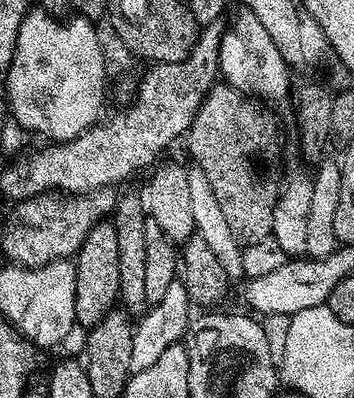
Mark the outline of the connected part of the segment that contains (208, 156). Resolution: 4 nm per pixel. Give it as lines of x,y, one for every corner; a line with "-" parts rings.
217,82
204,95
192,126
186,133
188,152
195,163
210,178
214,198
230,222
230,230
241,242
256,242
272,236
272,223
281,200
281,181
264,177
252,160
272,160
280,150
276,141
276,120
264,108
259,108
247,91
227,82

